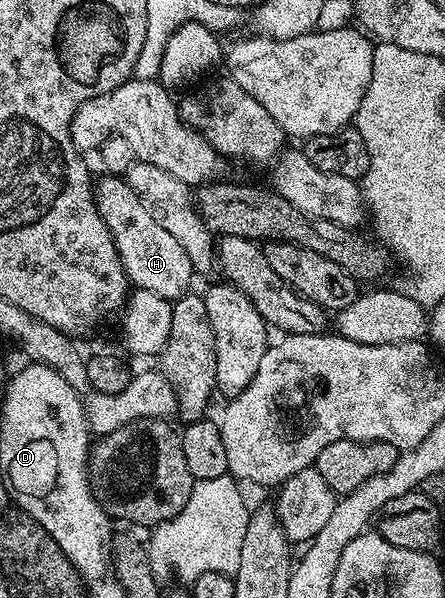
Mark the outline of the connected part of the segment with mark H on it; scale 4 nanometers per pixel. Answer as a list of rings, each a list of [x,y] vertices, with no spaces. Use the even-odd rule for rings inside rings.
[[[104,175],[101,178],[94,185],[96,206],[114,239],[129,282],[135,288],[154,291],[154,295],[162,295],[170,302],[183,297],[189,292],[191,285],[188,284],[194,278],[190,255],[186,255],[178,239],[174,239],[174,235],[170,235],[170,231],[166,231],[154,219],[154,215],[142,203],[142,199],[134,195],[123,176]]]

